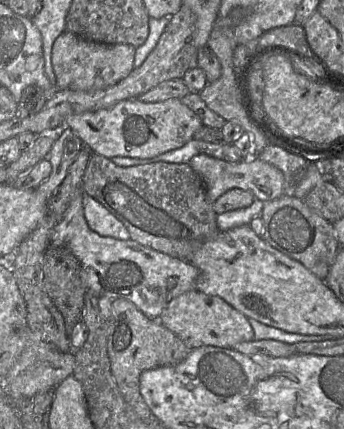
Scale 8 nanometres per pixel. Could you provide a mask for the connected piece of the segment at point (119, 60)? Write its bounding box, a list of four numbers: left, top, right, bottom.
[52,31,136,91]

